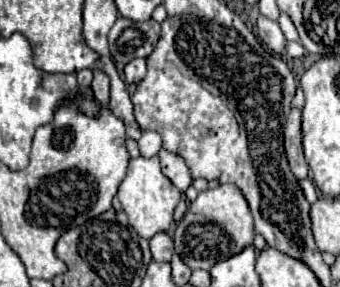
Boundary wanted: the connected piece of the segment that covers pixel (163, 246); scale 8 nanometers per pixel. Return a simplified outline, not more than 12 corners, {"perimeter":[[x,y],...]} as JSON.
{"perimeter":[[166,232],[150,238],[150,252],[156,262],[170,262],[172,238]]}

